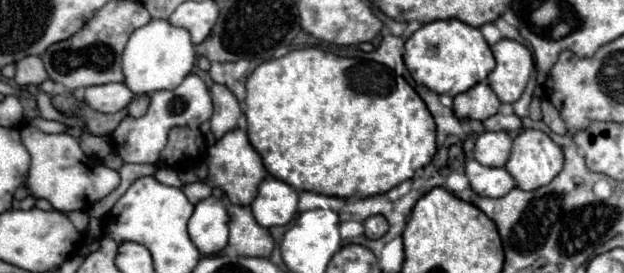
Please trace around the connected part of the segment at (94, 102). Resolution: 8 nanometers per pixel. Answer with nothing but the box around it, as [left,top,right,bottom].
[84,83,136,113]

